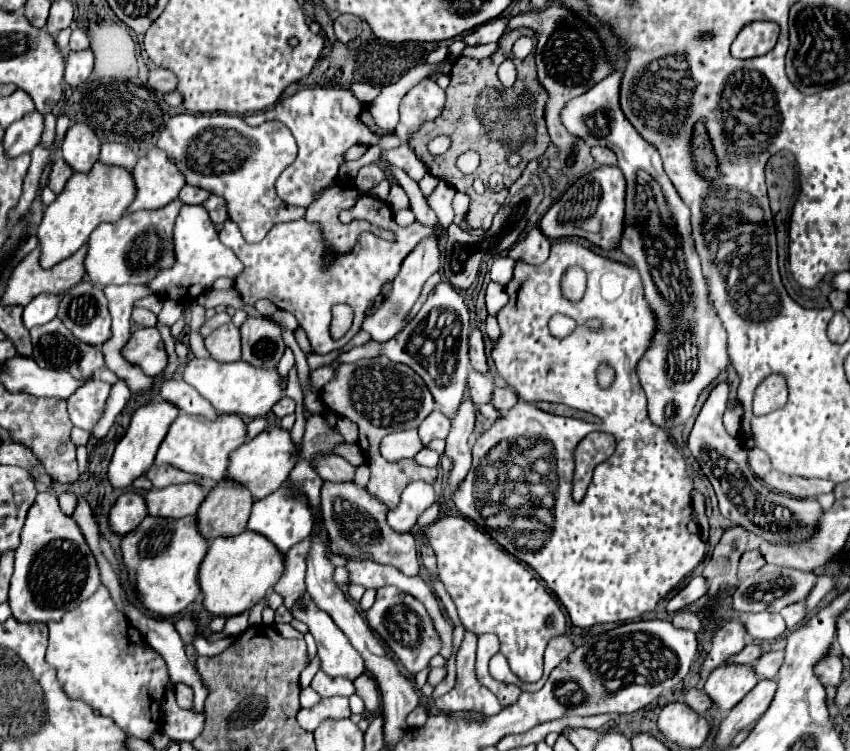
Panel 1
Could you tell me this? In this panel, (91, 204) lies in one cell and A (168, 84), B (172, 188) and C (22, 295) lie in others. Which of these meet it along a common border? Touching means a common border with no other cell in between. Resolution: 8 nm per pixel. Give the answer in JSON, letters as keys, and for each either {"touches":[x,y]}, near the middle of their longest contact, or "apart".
{"A":"apart","B":{"touches":[135,193]},"C":{"touches":[60,260]}}

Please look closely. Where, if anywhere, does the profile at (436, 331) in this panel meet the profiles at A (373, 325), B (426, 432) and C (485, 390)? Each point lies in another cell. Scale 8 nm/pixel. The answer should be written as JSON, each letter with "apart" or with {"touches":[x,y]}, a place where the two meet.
{"A":{"touches":[392,336]},"B":{"touches":[443,413]},"C":{"touches":[466,381]}}

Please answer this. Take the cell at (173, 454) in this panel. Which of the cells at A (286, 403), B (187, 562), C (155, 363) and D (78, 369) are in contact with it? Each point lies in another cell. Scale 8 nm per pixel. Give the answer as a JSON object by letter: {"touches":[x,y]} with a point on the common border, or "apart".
{"A":"apart","B":"apart","C":"apart","D":"apart"}

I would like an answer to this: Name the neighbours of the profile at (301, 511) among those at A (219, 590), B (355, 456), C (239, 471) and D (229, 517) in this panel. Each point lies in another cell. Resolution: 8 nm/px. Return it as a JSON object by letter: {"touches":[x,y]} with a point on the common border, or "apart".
{"A":{"touches":[267,538]},"B":"apart","C":{"touches":[272,492]},"D":{"touches":[250,513]}}

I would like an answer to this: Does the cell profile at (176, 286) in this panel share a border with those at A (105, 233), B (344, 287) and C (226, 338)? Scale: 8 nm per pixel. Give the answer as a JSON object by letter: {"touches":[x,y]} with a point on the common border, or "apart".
{"A":{"touches":[173,247]},"B":{"touches":[232,251]},"C":"apart"}

